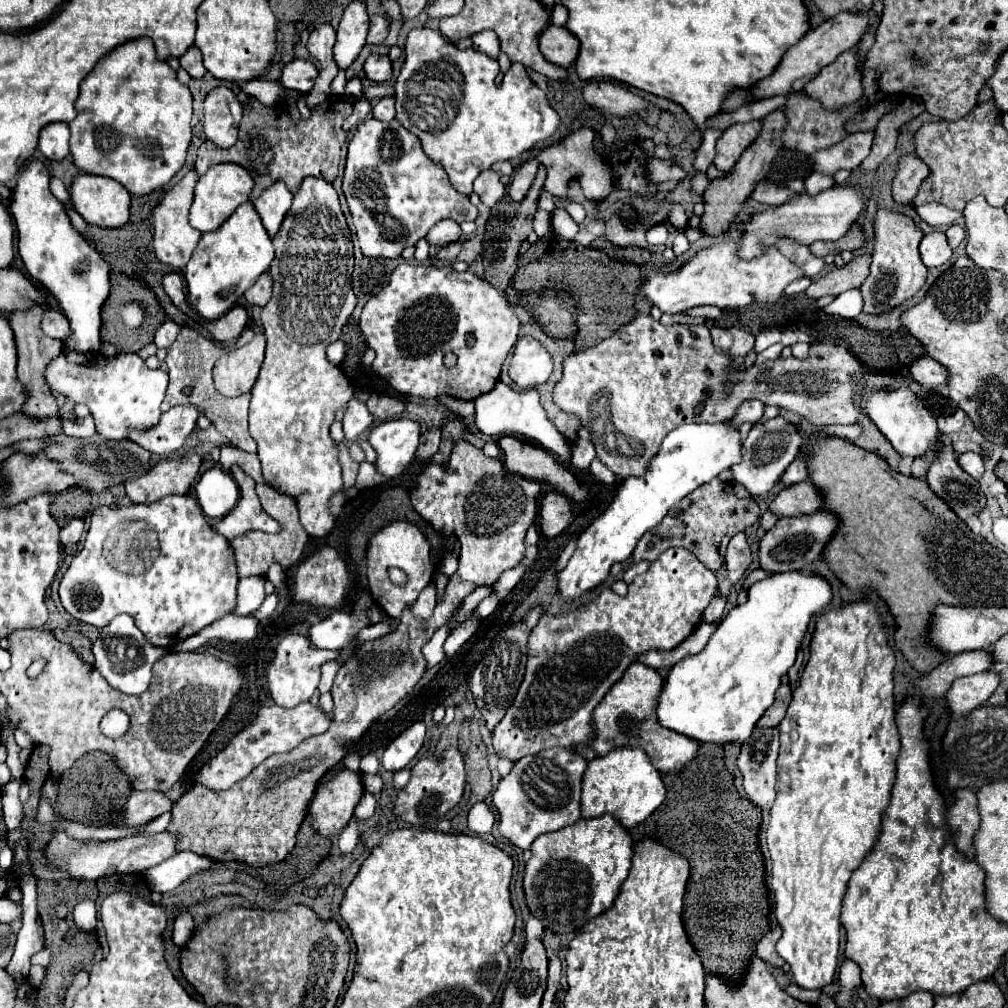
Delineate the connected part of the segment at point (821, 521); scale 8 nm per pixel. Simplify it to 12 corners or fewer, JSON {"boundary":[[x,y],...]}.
{"boundary":[[827,511],[779,519],[759,541],[767,573],[817,561],[837,529]]}

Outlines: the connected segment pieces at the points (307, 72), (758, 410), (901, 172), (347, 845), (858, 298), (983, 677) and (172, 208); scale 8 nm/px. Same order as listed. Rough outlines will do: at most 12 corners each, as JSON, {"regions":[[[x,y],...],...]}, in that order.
{"regions":[[[293,59],[283,65],[281,87],[311,91],[317,67]],[[747,399],[727,421],[739,429],[763,415],[763,403]],[[915,151],[897,161],[893,199],[911,205],[927,165]],[[355,819],[339,833],[341,853],[351,853],[360,833]],[[859,289],[841,293],[823,315],[855,319],[863,311]],[[992,670],[961,677],[945,695],[951,713],[983,705],[999,683]],[[195,167],[151,211],[159,261],[187,265],[201,233],[189,225]]]}

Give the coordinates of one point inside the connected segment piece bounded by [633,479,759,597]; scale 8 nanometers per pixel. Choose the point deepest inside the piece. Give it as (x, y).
(705, 521)

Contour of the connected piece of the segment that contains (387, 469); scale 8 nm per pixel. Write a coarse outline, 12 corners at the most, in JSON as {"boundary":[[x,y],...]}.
{"boundary":[[391,419],[369,443],[377,473],[401,475],[415,457],[419,423]]}

